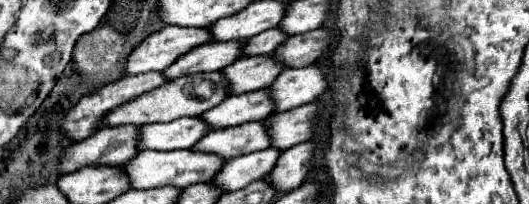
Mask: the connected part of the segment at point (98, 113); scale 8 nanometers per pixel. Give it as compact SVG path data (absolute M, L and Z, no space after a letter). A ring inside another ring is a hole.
M144 72L144 74L134 74L134 76L126 76L122 78L120 82L112 82L96 92L92 92L90 96L84 96L64 118L62 122L62 130L72 138L72 140L84 140L88 138L92 132L96 132L100 128L100 122L106 118L106 114L110 114L112 110L116 110L118 106L142 96L144 92L150 92L150 90L156 90L160 88L162 84L166 84L168 78L164 78L162 72Z

